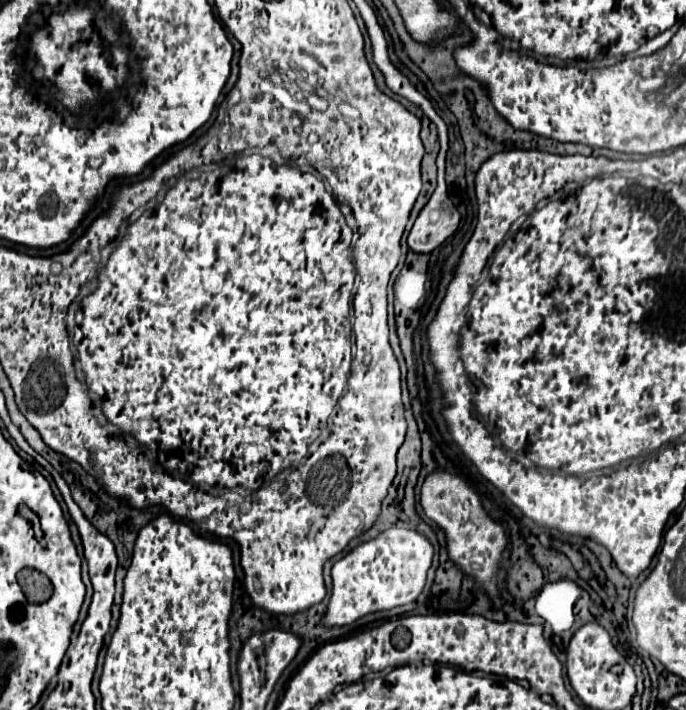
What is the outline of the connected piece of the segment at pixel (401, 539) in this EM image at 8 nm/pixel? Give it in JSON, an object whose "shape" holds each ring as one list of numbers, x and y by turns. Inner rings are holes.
{"shape":[[387,529,379,537,357,545,331,569,333,595,323,623,331,627,349,625,367,613,413,603,425,587,431,561,433,545,415,529]]}

